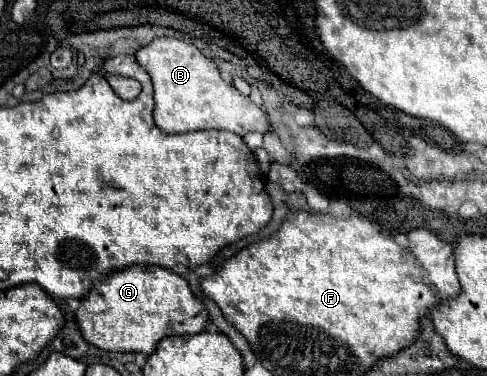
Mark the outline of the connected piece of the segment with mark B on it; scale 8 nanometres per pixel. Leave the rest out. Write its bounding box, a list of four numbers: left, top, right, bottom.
[135,39,269,135]

